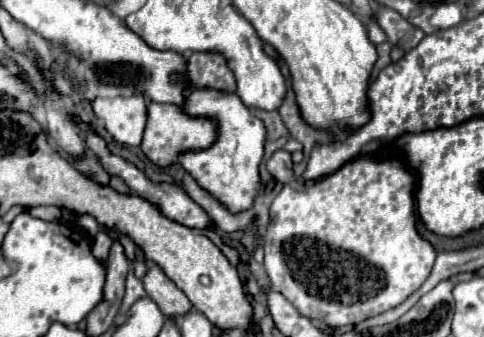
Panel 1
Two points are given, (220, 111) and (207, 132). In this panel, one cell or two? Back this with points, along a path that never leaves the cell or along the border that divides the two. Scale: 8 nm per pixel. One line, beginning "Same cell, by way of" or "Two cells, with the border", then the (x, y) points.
Two cells, with the border (178, 161), (179, 157), (185, 153), (207, 150), (215, 143), (218, 135), (217, 122), (212, 117), (189, 115), (185, 113), (184, 104)

